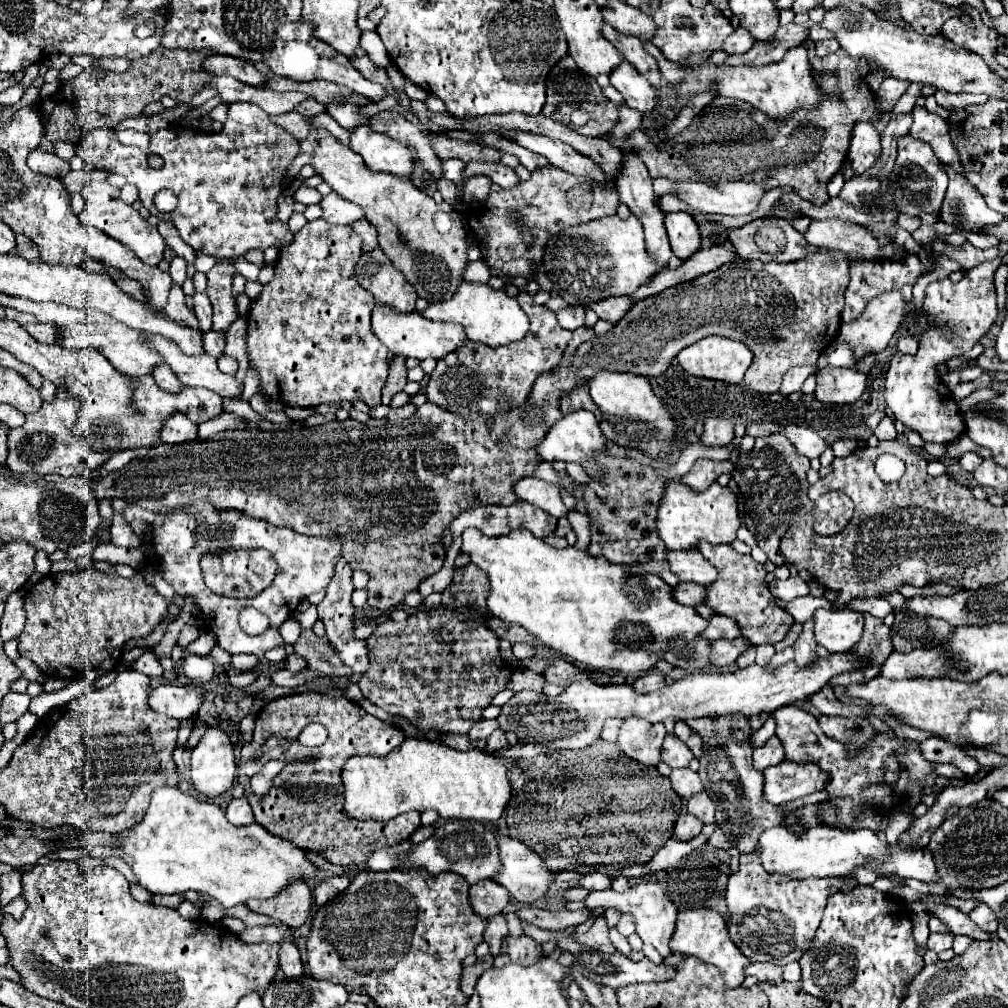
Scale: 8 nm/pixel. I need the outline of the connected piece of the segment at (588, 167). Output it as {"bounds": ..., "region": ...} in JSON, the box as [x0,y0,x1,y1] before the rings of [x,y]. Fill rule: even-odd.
{"bounds":[500,130,614,186],"region":[[[500,130],[500,134],[506,134],[508,138],[514,138],[516,144],[520,144],[520,146],[524,146],[524,148],[528,148],[528,150],[540,154],[540,156],[546,156],[552,166],[556,166],[564,172],[570,172],[570,174],[576,174],[576,176],[586,176],[598,186],[606,186],[608,180],[614,182],[614,178],[604,174],[602,168],[596,162],[578,154],[572,146],[568,146],[564,142],[558,142],[558,140],[552,140],[552,138],[546,138],[546,136],[538,136],[538,134],[516,132],[516,130]]]}

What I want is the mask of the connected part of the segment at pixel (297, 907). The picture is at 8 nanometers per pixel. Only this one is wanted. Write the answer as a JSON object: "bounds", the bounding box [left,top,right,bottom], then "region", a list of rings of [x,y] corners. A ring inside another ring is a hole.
{"bounds":[246,882,312,928],"region":[[[296,882],[286,894],[270,900],[250,900],[246,906],[258,914],[266,914],[290,928],[298,928],[306,922],[312,906],[312,890],[306,882]]]}

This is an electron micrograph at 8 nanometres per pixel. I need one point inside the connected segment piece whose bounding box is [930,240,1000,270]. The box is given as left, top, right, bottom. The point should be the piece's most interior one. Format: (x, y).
(967, 255)

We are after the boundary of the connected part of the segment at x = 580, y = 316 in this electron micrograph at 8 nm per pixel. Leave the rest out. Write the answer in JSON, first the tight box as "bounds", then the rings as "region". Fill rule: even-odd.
{"bounds":[556,306,584,330],"region":[[[568,306],[568,308],[560,310],[556,314],[556,318],[558,318],[560,326],[566,328],[566,330],[576,330],[576,328],[584,326],[584,310],[582,310],[582,306]]]}

